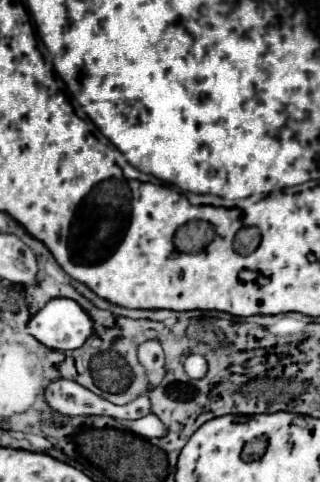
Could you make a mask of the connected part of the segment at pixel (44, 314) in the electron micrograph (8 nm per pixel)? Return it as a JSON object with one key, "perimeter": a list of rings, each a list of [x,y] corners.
{"perimeter":[[[52,299],[28,321],[28,333],[53,350],[82,347],[94,333],[92,319],[72,299]]]}

